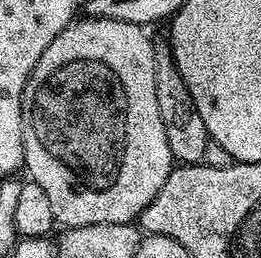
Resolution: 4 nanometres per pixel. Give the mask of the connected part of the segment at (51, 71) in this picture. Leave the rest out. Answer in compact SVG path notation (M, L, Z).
M81 17L64 27L63 30L47 45L43 57L33 70L31 94L27 99L27 122L25 124L25 167L30 171L32 182L38 183L47 193L51 201L53 218L58 224L66 223L69 229L99 225L100 223L130 223L132 224L163 189L169 174L175 166L175 158L168 141L168 126L160 116L159 103L156 101L156 71L159 62L157 51L151 40L145 36L146 28L135 23L124 23L114 19L98 19L96 17Z

